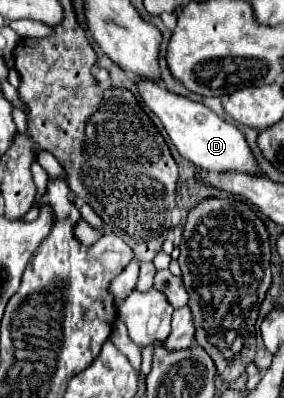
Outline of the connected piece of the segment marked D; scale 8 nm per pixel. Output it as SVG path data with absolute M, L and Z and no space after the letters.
M140 80L138 90L140 90L142 100L150 106L150 110L164 124L176 150L186 160L190 160L192 164L196 164L202 170L218 172L218 174L224 174L224 172L242 172L242 174L250 174L250 176L262 174L260 164L254 158L254 154L252 154L244 134L238 130L238 126L222 120L218 114L214 114L204 104L192 102L190 98L184 98L184 96L178 96L178 94L162 88L156 82Z

